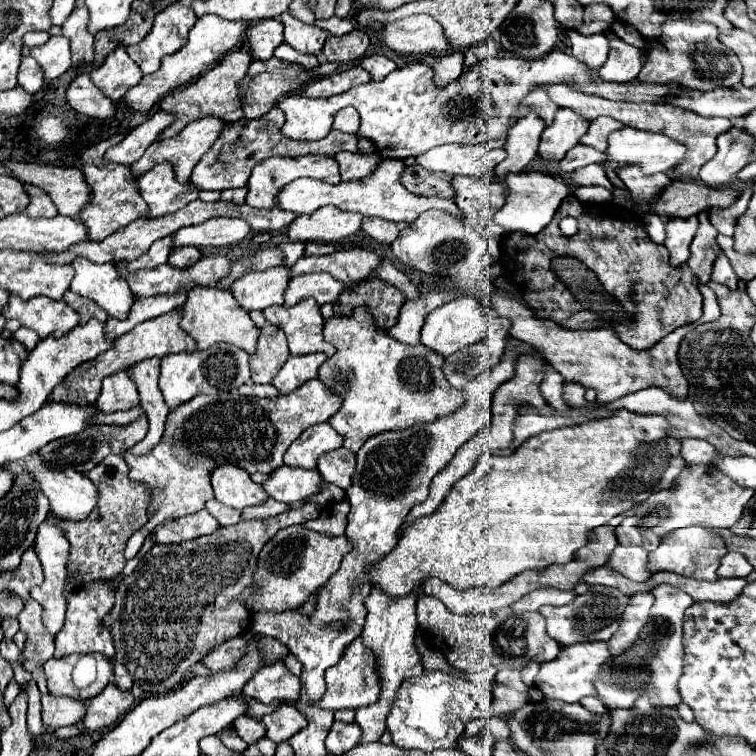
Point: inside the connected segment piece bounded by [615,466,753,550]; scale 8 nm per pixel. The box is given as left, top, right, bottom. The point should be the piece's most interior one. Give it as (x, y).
(704, 495)

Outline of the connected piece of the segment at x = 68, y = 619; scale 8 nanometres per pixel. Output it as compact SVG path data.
M93 582L87 588L77 590L67 600L67 614L65 614L65 626L61 632L55 636L55 658L63 658L69 654L91 654L99 652L107 660L113 660L115 648L113 648L113 638L107 628L101 626L103 616L111 610L113 606L113 584L111 582Z

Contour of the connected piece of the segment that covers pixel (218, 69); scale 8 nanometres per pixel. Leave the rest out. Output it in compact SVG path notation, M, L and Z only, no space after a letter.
M229 52L227 56L223 56L223 60L219 64L215 64L211 70L207 70L193 84L169 92L159 102L159 108L173 114L175 120L173 120L173 124L169 124L169 128L165 128L159 134L159 140L177 136L177 132L181 132L189 122L205 118L205 116L215 116L227 124L241 120L243 112L241 112L241 102L239 102L239 80L245 76L249 62L251 62L251 56L247 52Z

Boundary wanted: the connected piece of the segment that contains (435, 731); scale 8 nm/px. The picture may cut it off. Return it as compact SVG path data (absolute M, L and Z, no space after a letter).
M425 672L423 676L409 678L397 690L397 698L387 716L387 730L393 736L393 744L405 750L433 752L437 748L457 748L457 736L473 718L491 716L491 700L487 692L471 682L453 678L443 672Z

